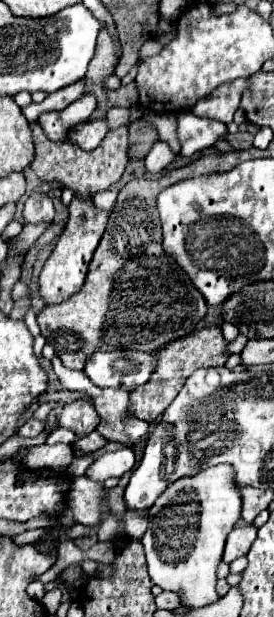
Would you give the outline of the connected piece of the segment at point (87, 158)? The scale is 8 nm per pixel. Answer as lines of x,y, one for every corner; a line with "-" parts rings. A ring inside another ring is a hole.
40,122
34,124
32,134
34,134
36,156
38,156
32,162
32,170
38,174
40,180
44,180
44,182
58,180
62,186
72,188
76,194
88,194
88,192
96,194
100,190
108,190
112,184
116,184
120,180
120,176
128,164
128,128
126,126
110,130
106,134
106,138
100,142
100,146
90,152
82,150
78,144
70,142
68,138
64,138
60,142
48,140

